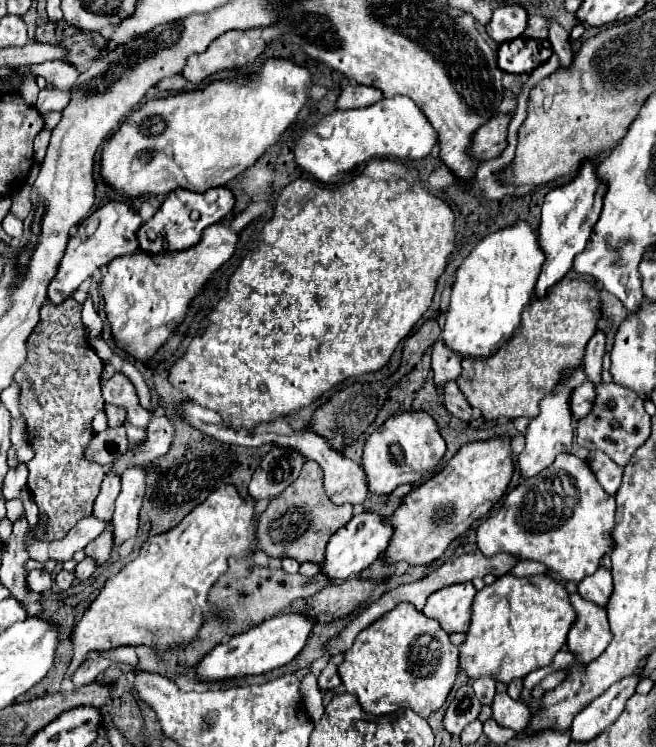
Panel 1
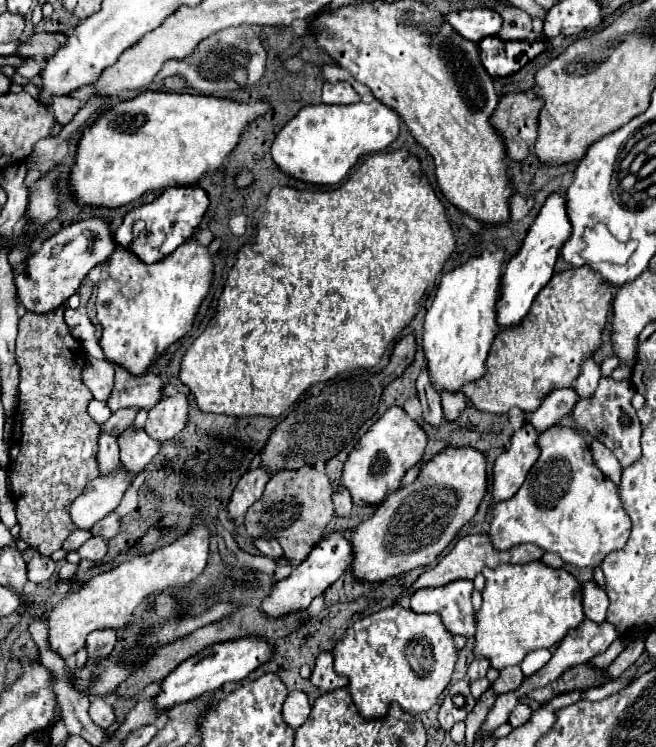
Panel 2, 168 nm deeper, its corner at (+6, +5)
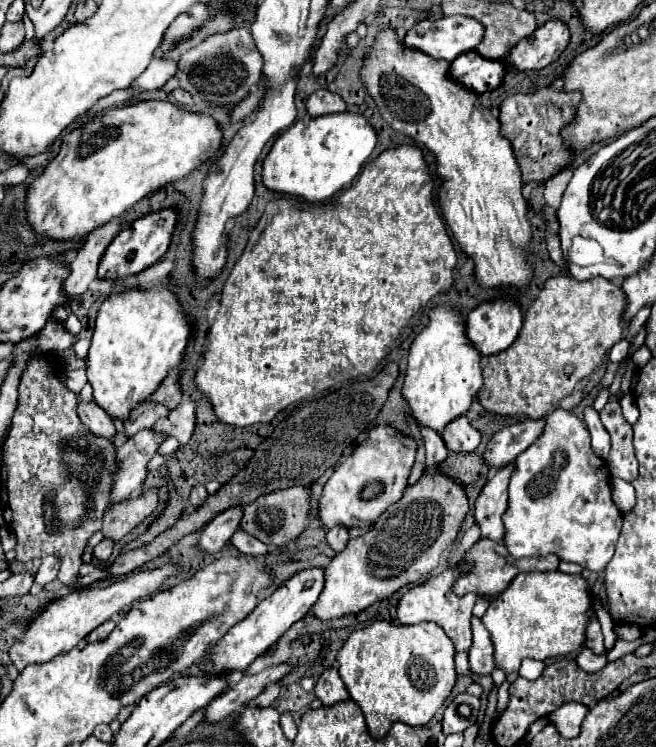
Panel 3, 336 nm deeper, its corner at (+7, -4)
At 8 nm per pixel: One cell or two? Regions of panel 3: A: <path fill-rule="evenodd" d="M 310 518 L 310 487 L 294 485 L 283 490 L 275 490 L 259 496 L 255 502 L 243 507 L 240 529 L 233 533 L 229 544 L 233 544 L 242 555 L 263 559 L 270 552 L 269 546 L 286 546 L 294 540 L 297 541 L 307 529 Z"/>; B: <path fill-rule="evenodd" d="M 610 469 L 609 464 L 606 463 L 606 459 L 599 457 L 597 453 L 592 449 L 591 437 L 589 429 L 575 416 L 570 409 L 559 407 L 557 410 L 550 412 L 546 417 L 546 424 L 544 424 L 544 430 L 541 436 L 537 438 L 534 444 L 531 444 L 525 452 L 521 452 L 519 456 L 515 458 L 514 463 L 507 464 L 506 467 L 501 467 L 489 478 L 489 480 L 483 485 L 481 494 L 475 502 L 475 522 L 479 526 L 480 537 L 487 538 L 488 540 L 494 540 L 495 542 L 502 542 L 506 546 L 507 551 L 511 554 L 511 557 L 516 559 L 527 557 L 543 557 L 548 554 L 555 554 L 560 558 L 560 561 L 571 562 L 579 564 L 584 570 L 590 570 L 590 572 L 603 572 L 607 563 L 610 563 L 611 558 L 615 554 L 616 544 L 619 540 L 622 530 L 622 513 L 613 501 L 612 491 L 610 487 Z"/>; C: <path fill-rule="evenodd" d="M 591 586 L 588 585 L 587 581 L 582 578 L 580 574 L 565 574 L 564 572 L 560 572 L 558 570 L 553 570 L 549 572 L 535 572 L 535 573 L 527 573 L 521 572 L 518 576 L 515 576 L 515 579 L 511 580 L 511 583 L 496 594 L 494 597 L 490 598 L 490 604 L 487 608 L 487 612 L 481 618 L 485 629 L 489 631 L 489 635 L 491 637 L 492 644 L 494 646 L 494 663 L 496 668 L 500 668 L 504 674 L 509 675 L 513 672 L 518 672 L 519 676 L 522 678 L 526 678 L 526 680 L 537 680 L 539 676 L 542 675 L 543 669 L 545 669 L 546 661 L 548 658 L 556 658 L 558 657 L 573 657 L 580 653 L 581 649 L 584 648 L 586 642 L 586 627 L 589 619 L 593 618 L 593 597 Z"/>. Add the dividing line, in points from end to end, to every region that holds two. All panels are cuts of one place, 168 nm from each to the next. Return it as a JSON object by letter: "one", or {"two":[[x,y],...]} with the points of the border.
{"A":{"two":[[239,529],[259,539],[268,547]]},"B":{"two":[[514,463],[514,469],[507,484],[507,507],[501,516],[504,529],[502,541]]},"C":{"two":[[543,661],[527,657],[519,664],[518,671]]}}

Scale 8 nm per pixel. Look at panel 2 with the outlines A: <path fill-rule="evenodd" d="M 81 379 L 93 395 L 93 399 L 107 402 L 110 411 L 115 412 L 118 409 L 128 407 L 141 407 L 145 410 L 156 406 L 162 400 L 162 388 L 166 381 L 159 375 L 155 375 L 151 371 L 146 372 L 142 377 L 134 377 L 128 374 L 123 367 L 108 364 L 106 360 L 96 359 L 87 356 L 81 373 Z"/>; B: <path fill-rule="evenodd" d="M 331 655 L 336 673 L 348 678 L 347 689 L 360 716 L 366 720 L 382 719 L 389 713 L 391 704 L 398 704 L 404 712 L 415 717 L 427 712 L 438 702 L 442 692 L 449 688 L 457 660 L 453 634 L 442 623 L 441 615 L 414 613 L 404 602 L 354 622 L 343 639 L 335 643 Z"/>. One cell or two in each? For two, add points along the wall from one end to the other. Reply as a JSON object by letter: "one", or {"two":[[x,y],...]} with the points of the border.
{"A":{"two":[[115,366],[113,387],[108,401]]},"B":"one"}

